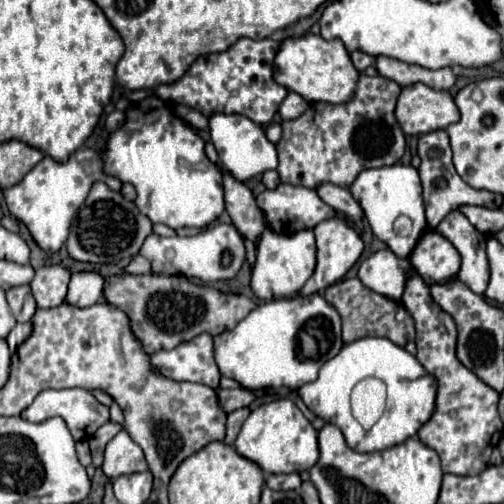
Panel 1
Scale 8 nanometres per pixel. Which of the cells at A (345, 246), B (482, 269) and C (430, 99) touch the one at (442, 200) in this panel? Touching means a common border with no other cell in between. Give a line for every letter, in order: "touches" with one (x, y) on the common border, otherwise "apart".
A: apart
B: touches (445, 215)
C: touches (431, 131)

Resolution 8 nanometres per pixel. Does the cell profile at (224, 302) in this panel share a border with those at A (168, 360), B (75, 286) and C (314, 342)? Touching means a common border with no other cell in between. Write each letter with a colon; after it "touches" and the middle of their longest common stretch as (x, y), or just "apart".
A: touches (182, 342)
B: touches (102, 289)
C: touches (237, 323)

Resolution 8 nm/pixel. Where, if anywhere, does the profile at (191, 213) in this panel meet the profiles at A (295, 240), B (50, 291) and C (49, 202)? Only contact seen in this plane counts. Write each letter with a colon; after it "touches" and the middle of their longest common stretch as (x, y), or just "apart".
A: apart
B: apart
C: touches (107, 173)

